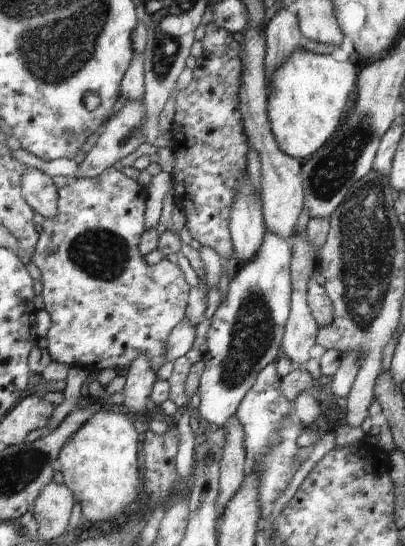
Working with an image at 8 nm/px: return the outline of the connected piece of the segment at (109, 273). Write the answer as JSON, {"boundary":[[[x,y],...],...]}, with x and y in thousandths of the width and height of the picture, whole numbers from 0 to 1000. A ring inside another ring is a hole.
{"boundary":[[[279,306],[257,311],[257,319],[240,326],[210,324],[175,330],[165,341],[146,348],[146,392],[138,397],[119,397],[109,403],[104,410],[101,440],[81,474],[81,482],[104,496],[104,516],[111,524],[104,537],[111,546],[111,566],[131,586],[119,619],[121,645],[133,661],[170,665],[183,672],[202,670],[242,681],[262,674],[319,676],[323,665],[336,661],[336,656],[358,650],[380,683],[415,663],[410,659],[412,625],[417,623],[425,604],[457,582],[462,562],[469,553],[467,540],[472,526],[464,516],[459,516],[459,509],[437,484],[402,474],[398,480],[390,480],[390,484],[373,487],[358,480],[356,469],[346,465],[346,436],[363,419],[360,375],[360,348],[356,348],[341,333],[331,333],[326,326],[306,322],[301,315],[291,315],[291,311]]]}

